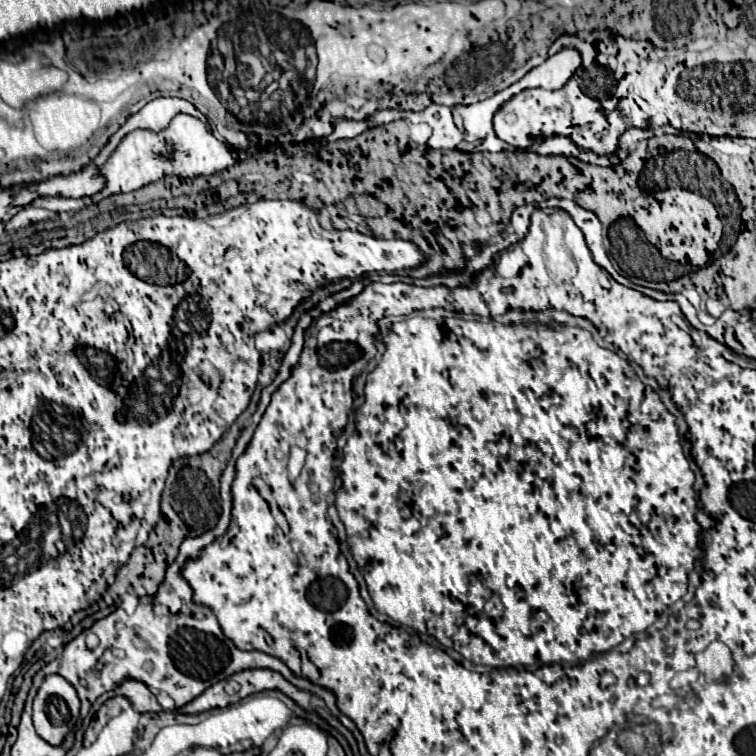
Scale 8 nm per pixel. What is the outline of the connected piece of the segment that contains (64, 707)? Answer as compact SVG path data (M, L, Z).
M49 675L33 701L37 735L49 745L61 745L79 719L79 707L81 703L73 685L59 675Z

